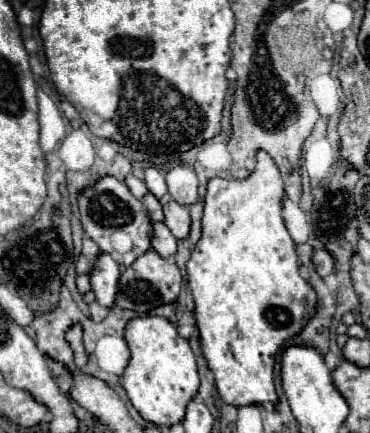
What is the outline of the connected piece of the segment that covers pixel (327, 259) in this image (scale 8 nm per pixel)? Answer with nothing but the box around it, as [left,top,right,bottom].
[313,249,335,277]

